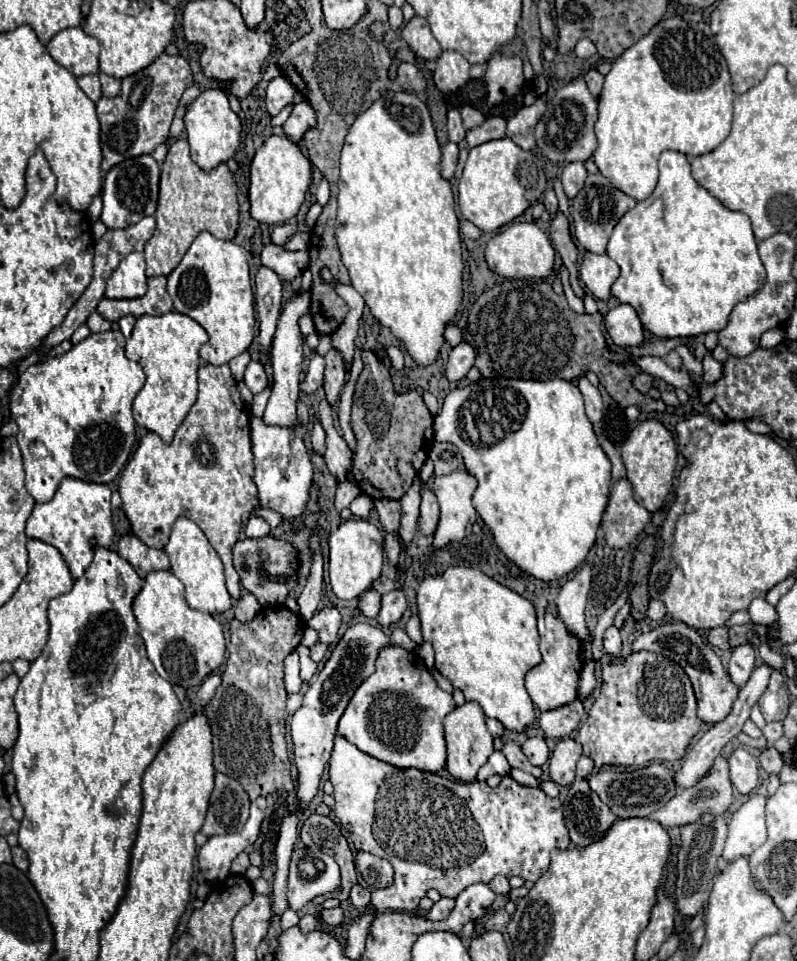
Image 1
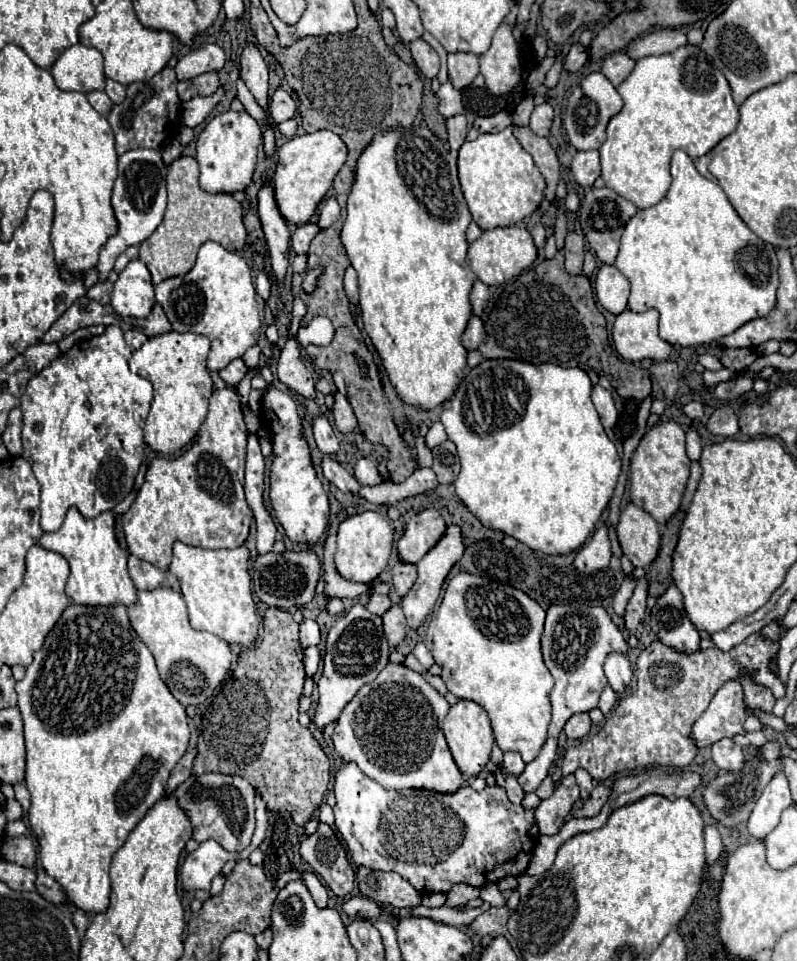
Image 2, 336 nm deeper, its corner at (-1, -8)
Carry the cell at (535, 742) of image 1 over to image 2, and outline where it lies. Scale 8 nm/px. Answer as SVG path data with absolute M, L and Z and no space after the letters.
M505 753L503 757L503 767L511 775L521 775L525 771L525 761L521 759L519 753Z

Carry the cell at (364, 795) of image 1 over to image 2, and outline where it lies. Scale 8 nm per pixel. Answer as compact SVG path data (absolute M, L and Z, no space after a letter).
M341 763L335 773L333 791L337 797L333 807L335 827L345 839L353 861L369 869L399 873L421 895L449 893L457 883L481 889L483 885L497 883L505 877L519 877L525 873L535 849L535 841L529 833L531 827L537 825L535 811L525 809L523 805L513 805L501 785L487 785L483 791L463 785L455 793L435 793L427 789L389 791L375 779L367 777L355 763Z

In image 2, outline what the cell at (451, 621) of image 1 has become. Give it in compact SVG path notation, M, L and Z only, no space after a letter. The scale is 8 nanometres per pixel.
M459 573L449 581L439 609L433 611L425 635L425 645L433 653L435 663L443 669L441 679L445 681L447 689L459 699L479 703L491 719L495 743L501 747L501 751L517 751L525 763L537 757L547 739L547 725L551 719L549 693L553 689L553 677L543 663L539 645L543 621L545 611L523 591L517 591L511 585L493 583L487 577Z

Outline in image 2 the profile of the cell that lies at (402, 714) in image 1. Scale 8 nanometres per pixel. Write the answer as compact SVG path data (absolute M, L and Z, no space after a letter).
M387 663L375 681L367 683L343 709L335 731L333 747L343 761L353 761L385 789L431 789L453 793L463 785L463 775L453 763L441 725L449 703L421 673L405 665Z

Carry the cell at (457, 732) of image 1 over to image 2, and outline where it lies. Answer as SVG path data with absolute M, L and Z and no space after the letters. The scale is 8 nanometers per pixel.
M459 701L457 705L451 707L449 715L445 717L445 723L443 723L443 733L445 733L445 739L447 739L447 745L451 749L451 755L459 767L459 771L463 775L469 775L469 777L475 777L479 775L489 757L491 757L491 747L495 743L493 739L493 731L491 731L491 723L489 723L489 717L485 713L485 709L473 701Z

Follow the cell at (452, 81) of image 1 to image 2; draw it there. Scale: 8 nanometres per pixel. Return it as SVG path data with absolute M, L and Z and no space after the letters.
M449 53L447 67L449 67L449 81L453 83L453 87L465 89L479 73L479 59L473 53Z

